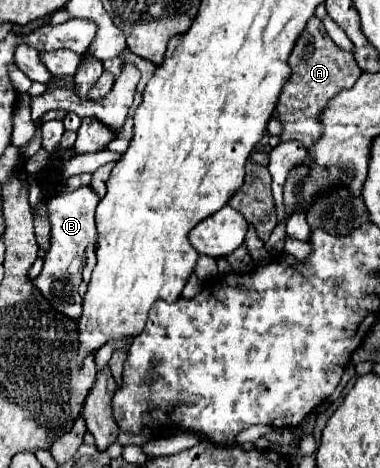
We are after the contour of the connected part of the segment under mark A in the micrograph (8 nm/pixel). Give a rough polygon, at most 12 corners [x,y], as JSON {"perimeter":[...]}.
{"perimeter":[[317,16],[289,54],[279,142],[309,148],[321,110],[361,76]]}

